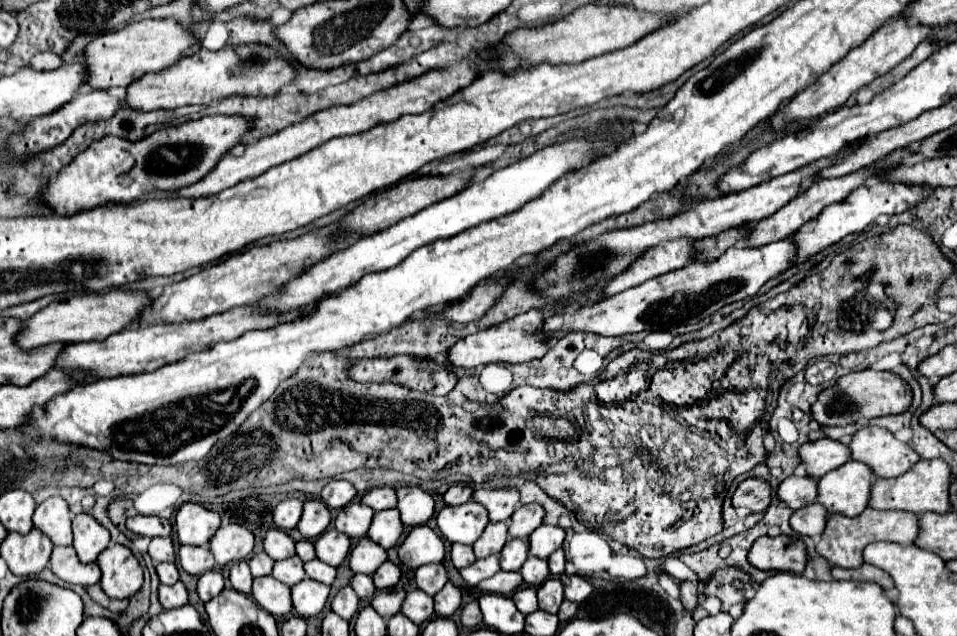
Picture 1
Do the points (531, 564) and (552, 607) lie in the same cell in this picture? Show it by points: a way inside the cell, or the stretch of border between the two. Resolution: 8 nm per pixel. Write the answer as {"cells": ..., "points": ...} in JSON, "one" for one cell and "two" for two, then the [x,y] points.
{"cells":"two","points":[[537,589],[538,586],[541,586],[548,578],[551,578],[552,576]]}

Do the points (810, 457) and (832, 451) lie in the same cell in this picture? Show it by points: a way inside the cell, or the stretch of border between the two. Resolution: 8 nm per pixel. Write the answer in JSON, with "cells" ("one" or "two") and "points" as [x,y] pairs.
{"cells":"one","points":[[820,449]]}

